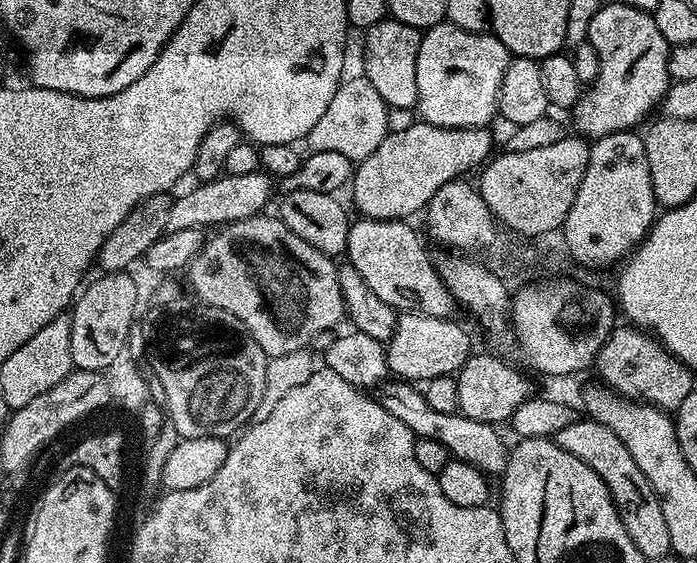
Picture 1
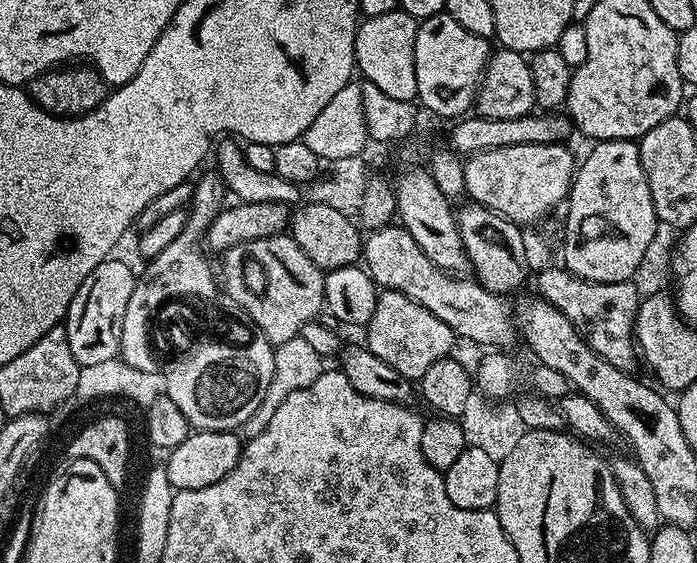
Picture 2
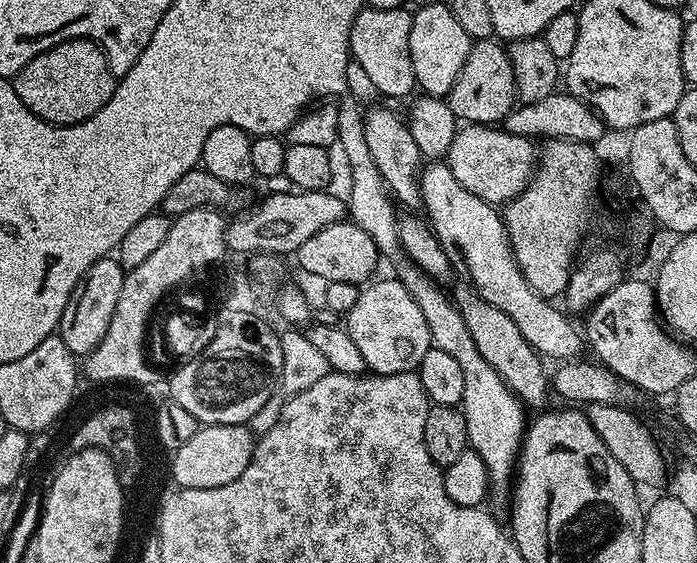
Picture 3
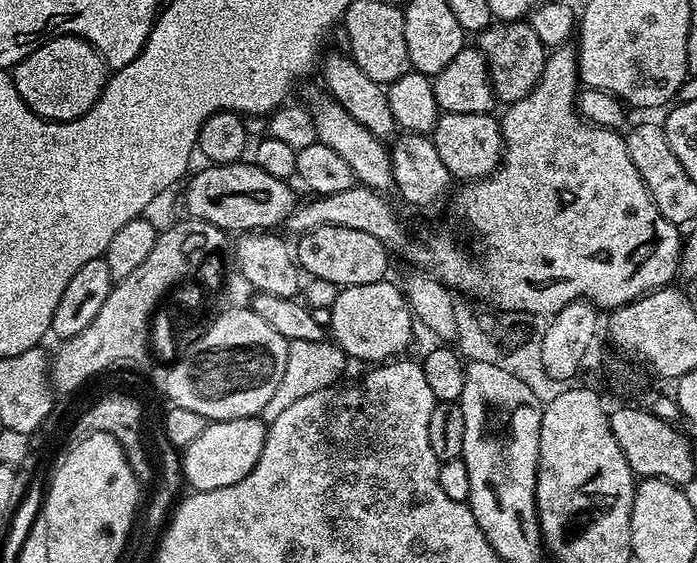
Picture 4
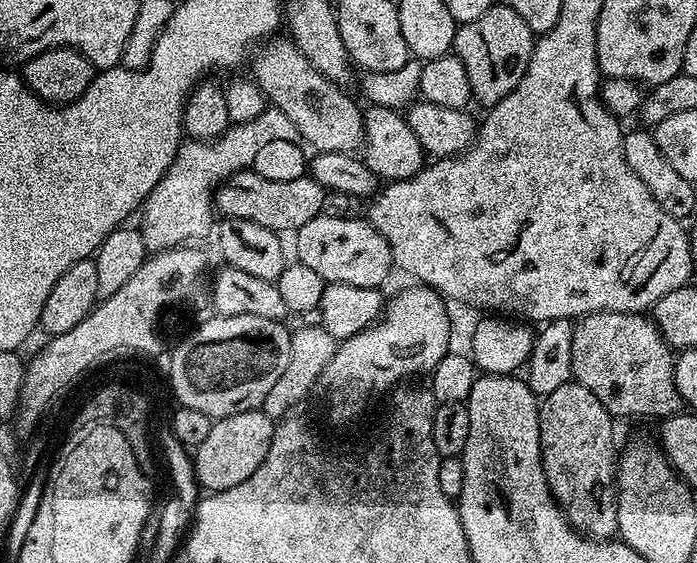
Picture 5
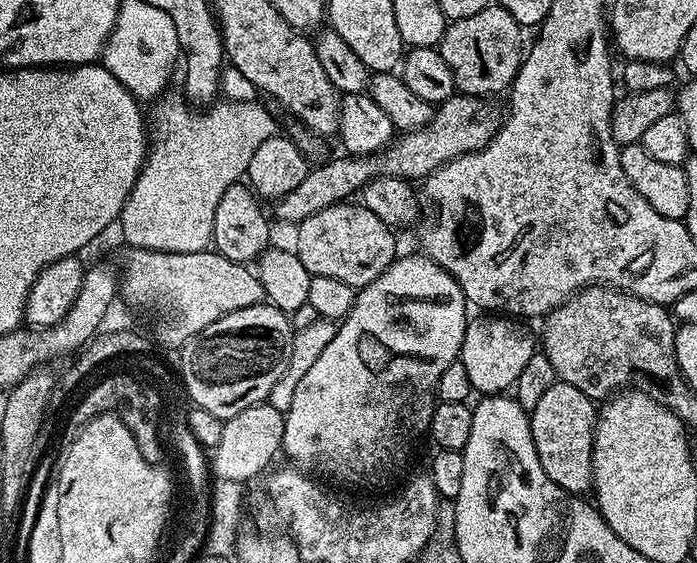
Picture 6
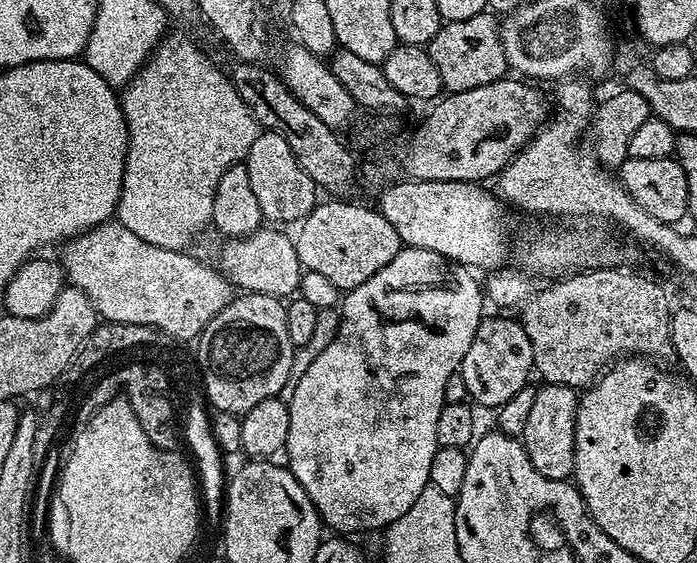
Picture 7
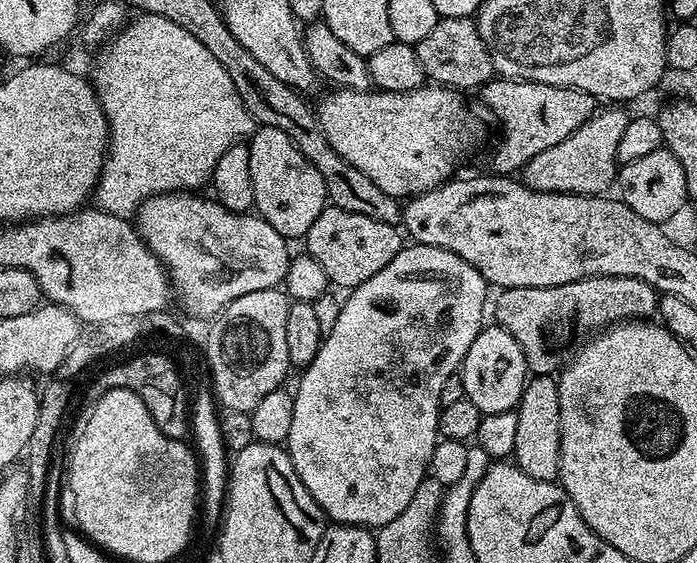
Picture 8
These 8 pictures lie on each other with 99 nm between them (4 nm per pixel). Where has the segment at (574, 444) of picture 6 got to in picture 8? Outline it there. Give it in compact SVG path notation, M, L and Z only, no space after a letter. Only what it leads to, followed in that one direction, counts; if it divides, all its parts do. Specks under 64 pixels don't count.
M549 374L546 376L533 375L524 385L524 392L520 395L520 403L516 405L515 411L518 414L518 426L514 429L514 450L511 459L516 467L522 470L522 474L530 474L530 478L538 478L542 482L553 482L560 474L560 415L558 414L558 386L556 385L557 377Z

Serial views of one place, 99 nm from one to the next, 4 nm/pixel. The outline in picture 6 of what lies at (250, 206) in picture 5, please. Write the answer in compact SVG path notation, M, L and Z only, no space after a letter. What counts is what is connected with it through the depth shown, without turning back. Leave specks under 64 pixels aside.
M453 94L449 100L443 100L438 105L432 113L432 120L426 126L422 126L422 130L397 135L384 151L371 156L348 156L343 158L344 160L332 160L329 164L318 165L317 168L316 165L309 167L306 178L302 178L302 183L295 190L290 190L290 194L275 201L277 218L285 220L289 226L300 224L306 218L310 218L310 214L318 214L318 210L326 210L335 204L345 203L351 197L348 196L351 192L359 193L376 176L398 176L409 182L423 181L425 176L438 170L446 162L458 158L464 152L482 150L490 143L502 123L502 108L496 103L497 101L492 98Z

